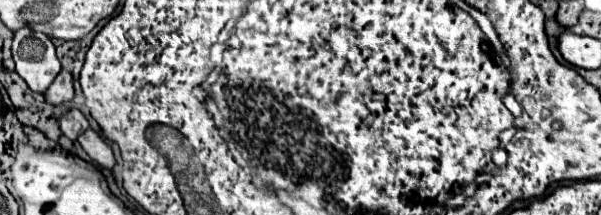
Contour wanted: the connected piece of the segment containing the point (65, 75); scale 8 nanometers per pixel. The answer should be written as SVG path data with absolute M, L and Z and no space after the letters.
M62 69L58 77L52 81L52 85L44 91L46 101L58 105L58 103L68 103L74 97L74 87L72 87L72 73L68 69Z

